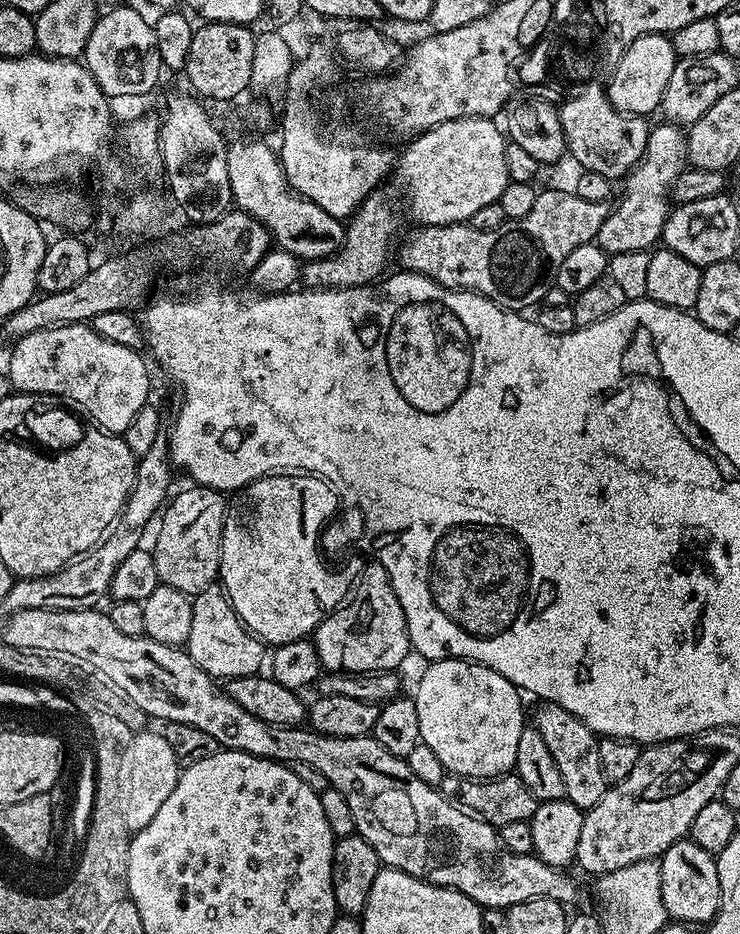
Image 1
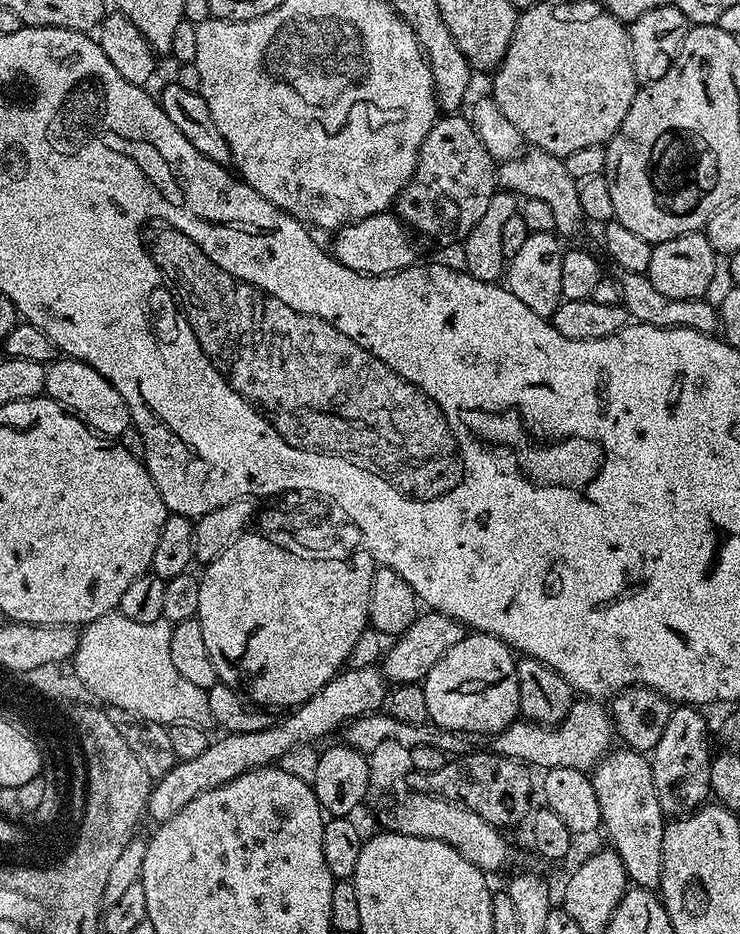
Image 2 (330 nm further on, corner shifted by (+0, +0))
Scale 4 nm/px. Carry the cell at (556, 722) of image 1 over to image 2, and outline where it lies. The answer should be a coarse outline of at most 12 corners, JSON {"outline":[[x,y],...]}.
{"outline":[[620,746],[591,769],[629,881],[659,889],[666,817],[651,759]]}

